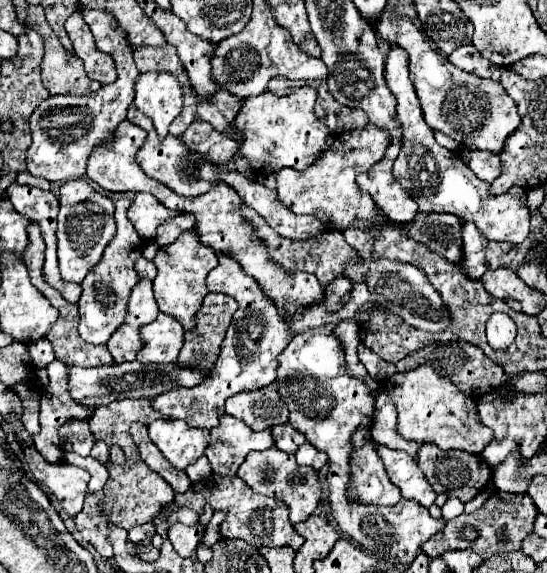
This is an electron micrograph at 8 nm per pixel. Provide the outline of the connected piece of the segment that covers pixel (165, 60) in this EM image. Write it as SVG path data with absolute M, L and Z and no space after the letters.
M166 44L164 48L138 48L134 52L134 60L136 60L136 66L140 72L170 72L170 74L174 74L178 78L178 82L182 84L186 102L194 94L190 80L186 76L186 70L176 56L174 46Z

